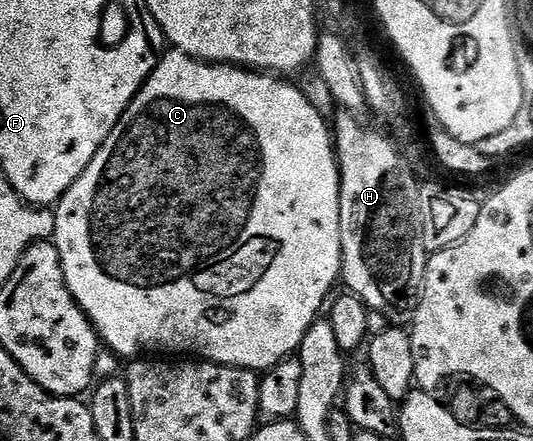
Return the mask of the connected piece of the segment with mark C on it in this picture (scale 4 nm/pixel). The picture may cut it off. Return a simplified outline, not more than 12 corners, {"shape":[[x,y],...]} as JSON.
{"shape":[[168,50],[53,211],[106,350],[260,373],[340,278],[296,84]]}

